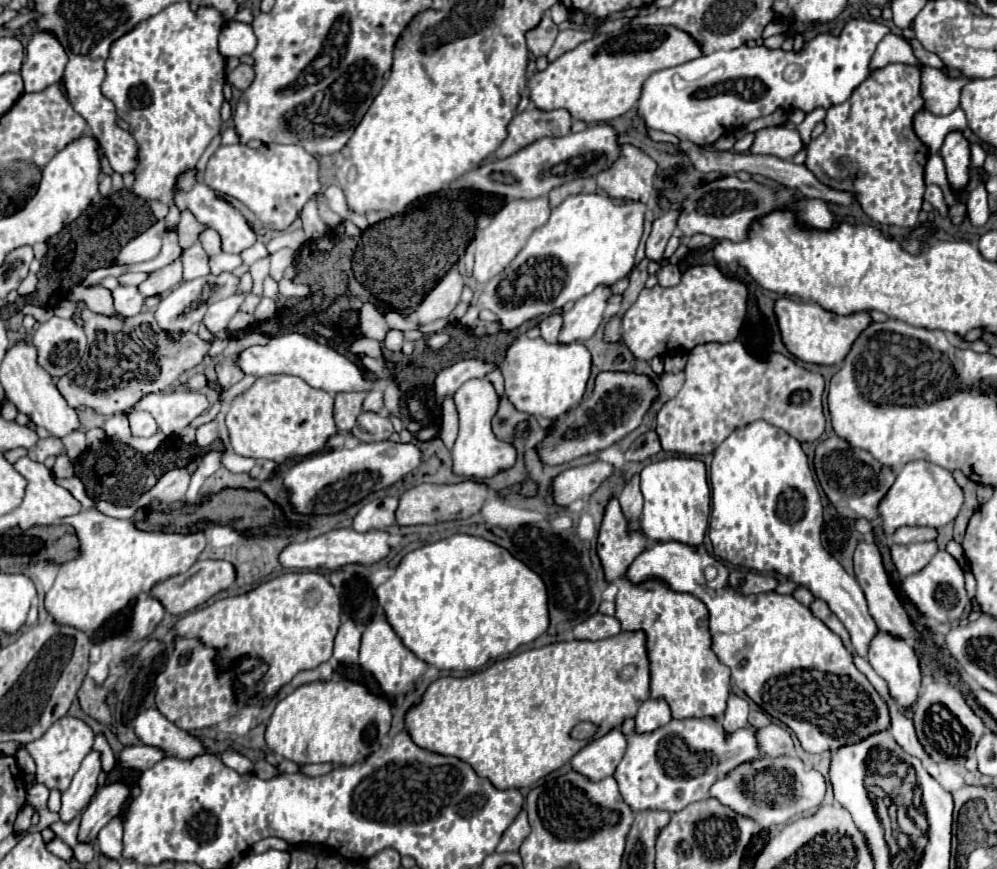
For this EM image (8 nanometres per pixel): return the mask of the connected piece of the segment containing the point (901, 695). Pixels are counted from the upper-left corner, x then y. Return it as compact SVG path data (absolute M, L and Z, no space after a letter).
M879 633L871 641L867 661L871 663L875 673L887 681L889 693L893 695L893 699L899 707L911 709L917 703L919 691L921 691L921 669L919 669L919 657L915 655L915 647L909 641L901 641L887 633Z

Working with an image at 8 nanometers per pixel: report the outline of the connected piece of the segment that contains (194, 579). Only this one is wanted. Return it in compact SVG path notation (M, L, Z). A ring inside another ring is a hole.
M197 561L189 571L175 575L175 577L159 583L157 587L153 587L151 595L157 597L171 615L185 615L191 609L207 603L211 597L215 597L219 591L231 587L233 583L235 583L235 567L229 561Z

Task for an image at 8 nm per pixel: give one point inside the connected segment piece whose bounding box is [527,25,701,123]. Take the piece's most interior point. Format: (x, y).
(600, 79)

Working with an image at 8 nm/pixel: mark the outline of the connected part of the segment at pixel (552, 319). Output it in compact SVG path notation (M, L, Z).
M555 313L555 315L549 315L547 319L543 319L543 321L539 323L541 339L545 339L547 343L555 343L555 341L557 341L557 337L559 337L561 325L563 325L563 317L561 317L559 313Z

